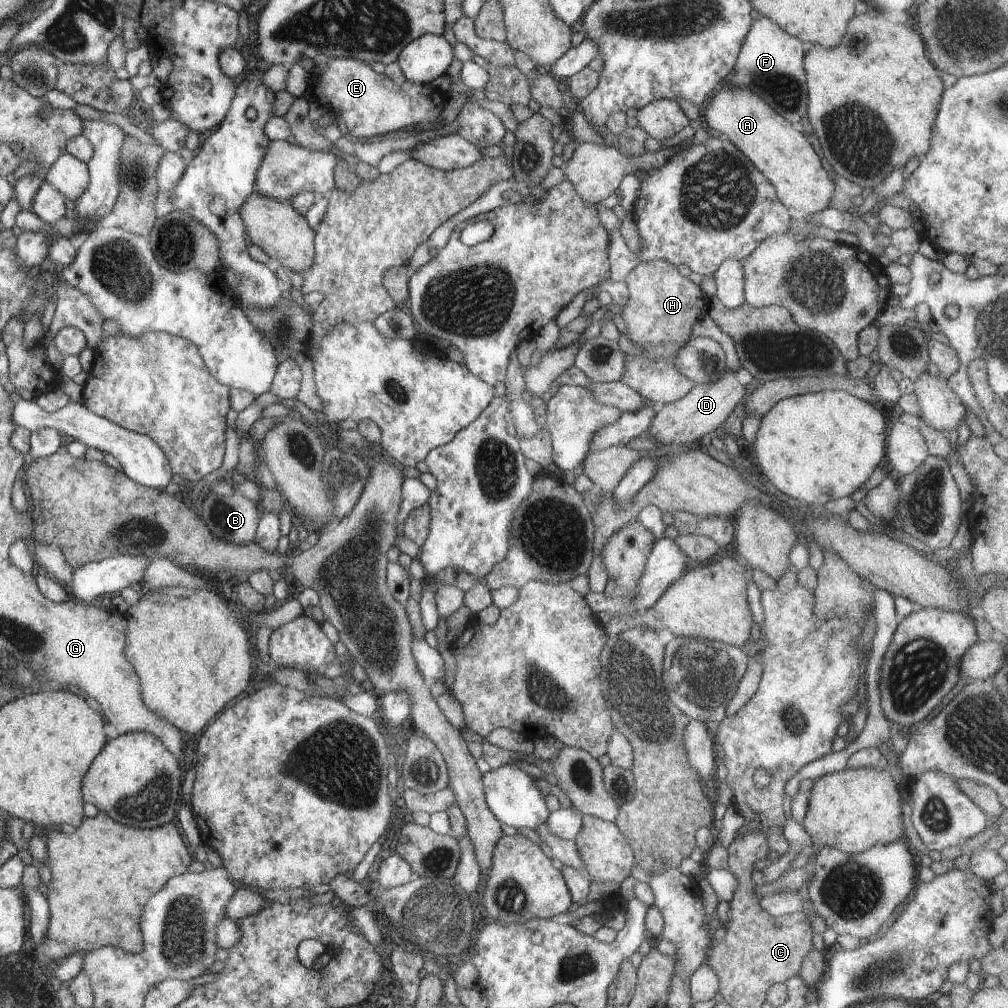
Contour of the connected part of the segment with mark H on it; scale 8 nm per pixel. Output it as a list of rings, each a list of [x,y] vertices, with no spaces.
[[[665,260],[638,263],[634,270],[627,274],[624,281],[629,288],[629,299],[625,304],[621,317],[627,326],[627,337],[641,350],[638,355],[624,355],[626,359],[626,372],[622,382],[632,390],[641,394],[645,399],[650,399],[658,406],[676,402],[686,396],[695,385],[689,378],[678,372],[673,363],[676,353],[690,340],[691,328],[700,322],[709,311],[709,298],[688,277],[683,276],[673,264]]]

